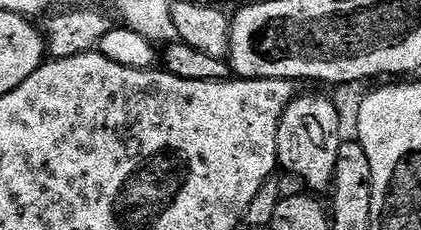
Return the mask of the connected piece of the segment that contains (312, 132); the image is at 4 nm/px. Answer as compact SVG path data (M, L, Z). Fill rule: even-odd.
M295 95L293 102L284 110L278 127L278 163L281 171L296 175L311 193L329 193L343 139L338 108L328 97Z

